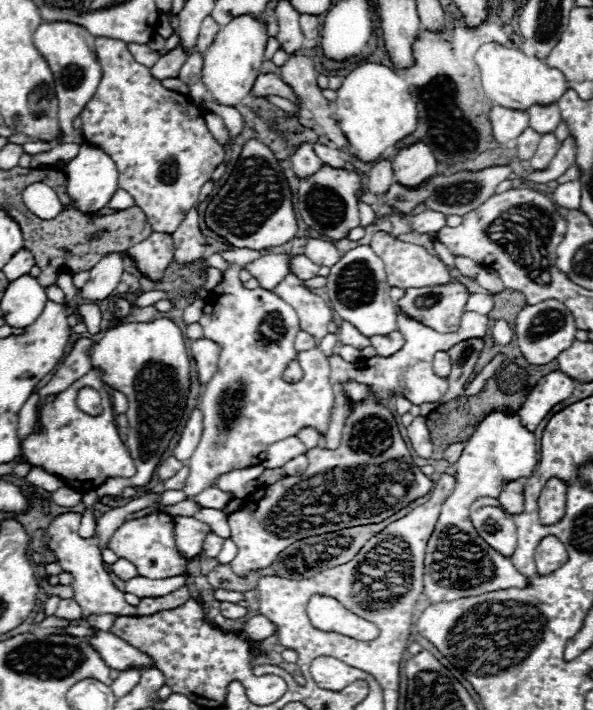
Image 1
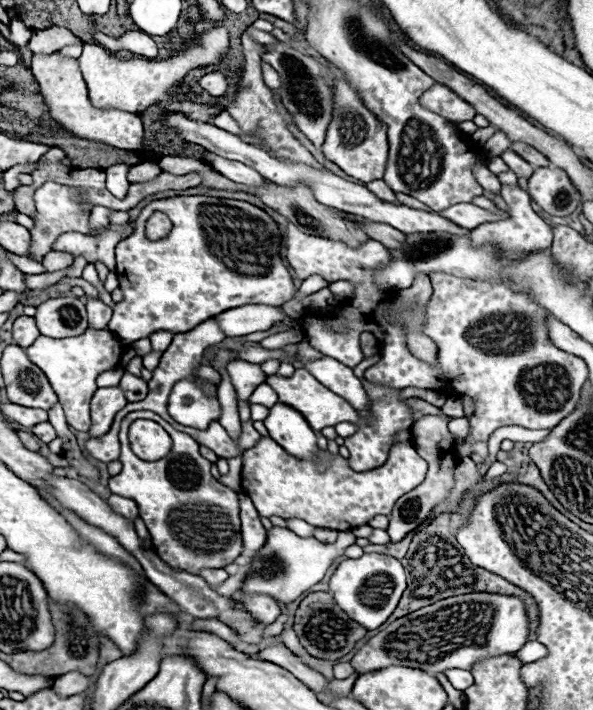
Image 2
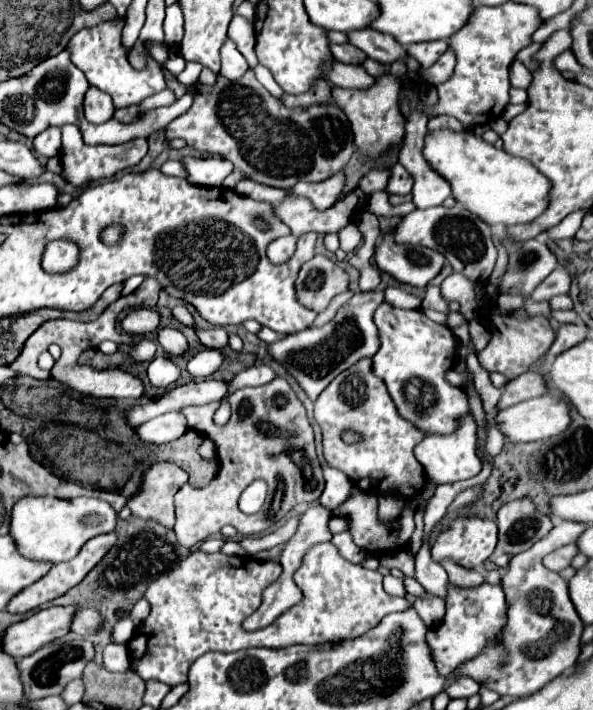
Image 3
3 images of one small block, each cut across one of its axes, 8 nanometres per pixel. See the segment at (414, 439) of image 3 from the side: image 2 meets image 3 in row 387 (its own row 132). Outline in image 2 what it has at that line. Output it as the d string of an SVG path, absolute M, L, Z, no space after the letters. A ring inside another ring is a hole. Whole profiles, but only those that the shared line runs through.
M330 66L334 74L334 118L332 124L328 126L326 142L322 146L322 152L326 154L328 160L338 164L348 176L354 176L362 182L372 182L372 180L382 180L386 172L386 162L388 162L388 140L386 140L386 128L382 122L372 116L370 110L362 106L362 102L356 98L356 92L352 86L344 80L344 74L336 68Z

